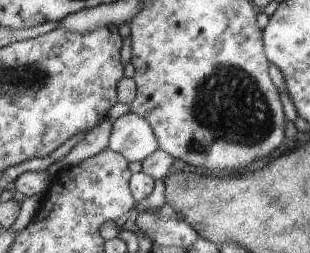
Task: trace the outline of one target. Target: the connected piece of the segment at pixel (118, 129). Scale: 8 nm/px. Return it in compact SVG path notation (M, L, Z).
M131 110L114 120L107 148L123 154L129 162L142 162L159 148L159 141L151 123Z

